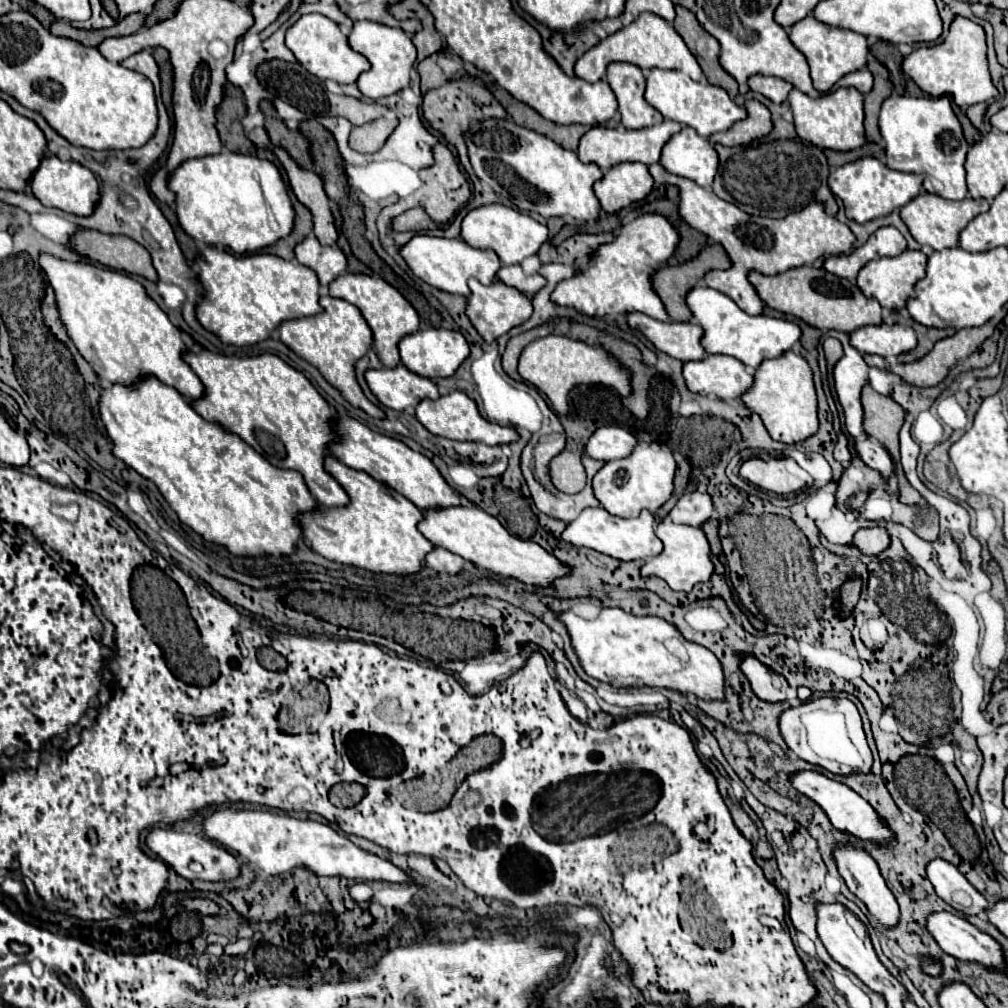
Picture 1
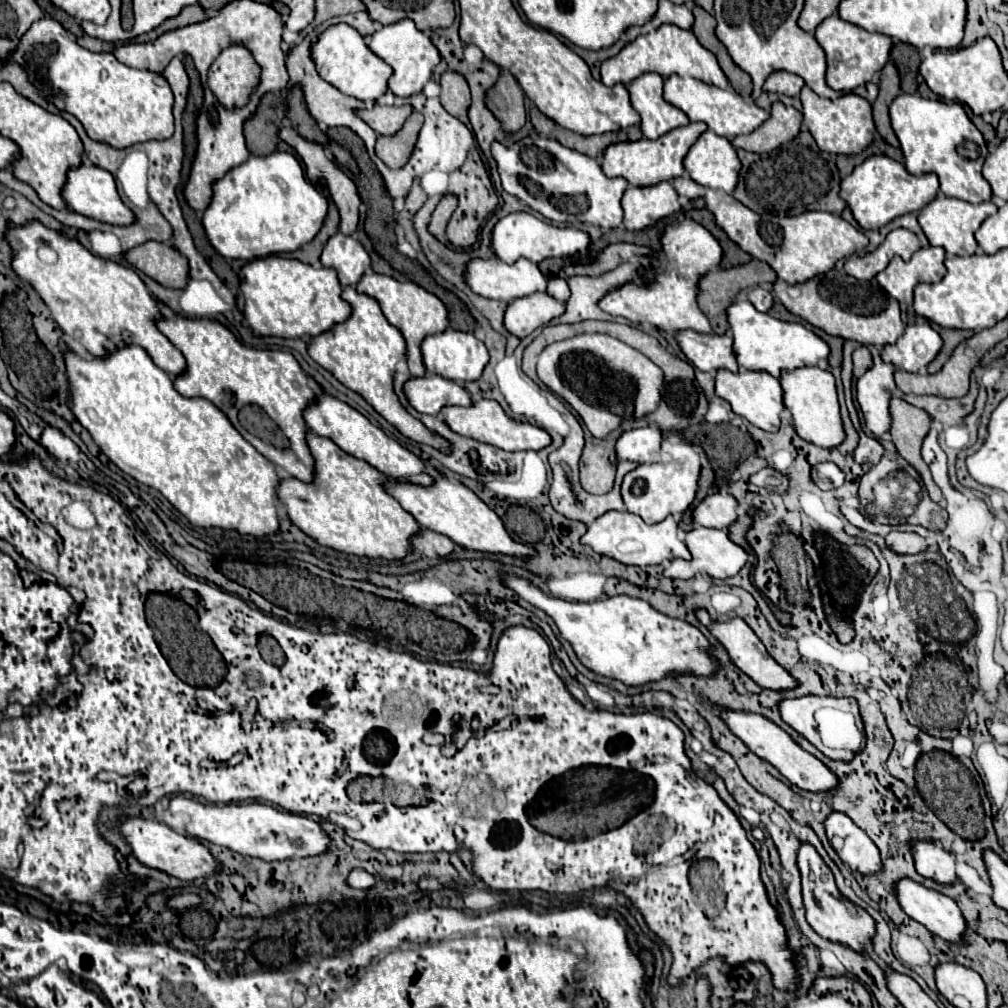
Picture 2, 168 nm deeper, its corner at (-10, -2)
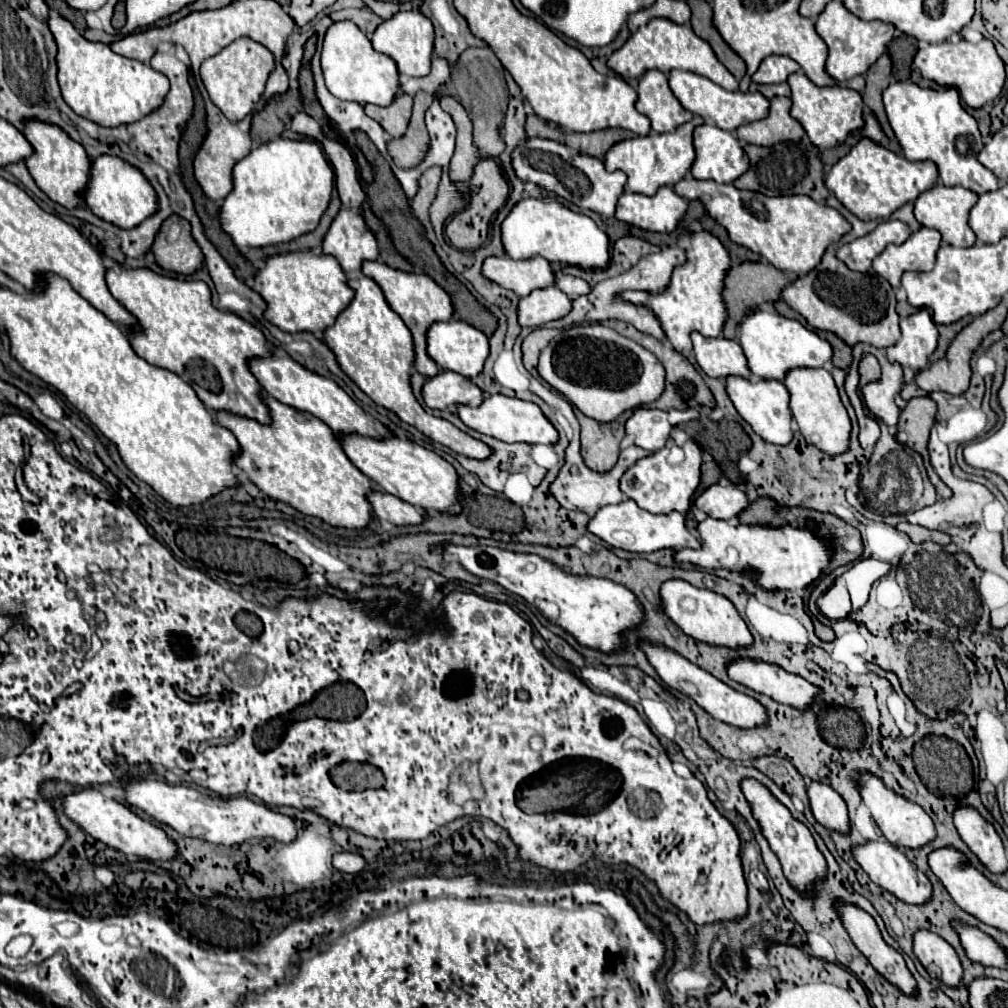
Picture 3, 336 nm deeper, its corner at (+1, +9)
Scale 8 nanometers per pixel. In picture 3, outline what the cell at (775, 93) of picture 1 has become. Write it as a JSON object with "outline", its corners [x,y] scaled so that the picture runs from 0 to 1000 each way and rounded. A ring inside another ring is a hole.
{"outline":[[[763,55],[761,59],[755,61],[751,72],[747,74],[749,82],[761,82],[761,84],[769,84],[769,82],[779,82],[781,76],[785,72],[793,70],[793,64],[785,59],[785,57],[777,57],[777,55]]]}

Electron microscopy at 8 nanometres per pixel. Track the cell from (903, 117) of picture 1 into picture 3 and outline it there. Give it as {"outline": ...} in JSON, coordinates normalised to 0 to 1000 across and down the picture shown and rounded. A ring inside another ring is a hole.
{"outline":[[[886,80],[876,90],[876,102],[878,102],[880,116],[882,116],[882,124],[888,130],[888,136],[902,160],[926,160],[932,168],[934,182],[939,186],[955,184],[957,188],[967,189],[969,193],[987,189],[991,186],[991,178],[969,160],[969,154],[975,148],[973,132],[969,128],[969,120],[953,106],[949,88],[928,90],[928,88],[914,88],[912,84],[908,84],[904,80]]]}

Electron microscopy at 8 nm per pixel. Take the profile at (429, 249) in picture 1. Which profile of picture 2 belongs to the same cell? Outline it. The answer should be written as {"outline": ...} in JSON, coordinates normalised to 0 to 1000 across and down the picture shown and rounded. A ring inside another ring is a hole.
{"outline":[[[486,254],[482,258],[478,256],[470,256],[466,262],[464,262],[464,268],[462,268],[462,280],[464,284],[480,294],[480,296],[488,296],[488,298],[500,298],[500,300],[508,300],[512,296],[520,296],[520,294],[526,294],[530,290],[542,290],[542,276],[540,272],[536,270],[534,262],[522,258],[522,256],[516,256],[512,262],[502,262],[498,258],[494,258],[492,254]]]}

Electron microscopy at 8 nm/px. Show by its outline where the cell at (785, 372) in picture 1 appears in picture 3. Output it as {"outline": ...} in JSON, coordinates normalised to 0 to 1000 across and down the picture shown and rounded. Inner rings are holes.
{"outline":[[[791,364],[781,368],[781,376],[777,376],[781,388],[785,390],[785,410],[799,434],[801,439],[813,443],[814,447],[822,451],[836,449],[842,439],[842,430],[844,430],[844,418],[842,412],[832,396],[828,378],[822,368],[818,366],[801,366],[801,364]]]}

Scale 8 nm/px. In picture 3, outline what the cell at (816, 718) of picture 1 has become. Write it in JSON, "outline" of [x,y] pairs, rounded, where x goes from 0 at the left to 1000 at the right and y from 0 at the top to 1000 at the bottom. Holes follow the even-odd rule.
{"outline":[[[731,654],[723,660],[723,672],[751,688],[763,689],[767,695],[783,699],[791,705],[807,701],[814,684],[805,680],[793,670],[781,668],[779,664],[765,658],[749,658],[745,654]]]}

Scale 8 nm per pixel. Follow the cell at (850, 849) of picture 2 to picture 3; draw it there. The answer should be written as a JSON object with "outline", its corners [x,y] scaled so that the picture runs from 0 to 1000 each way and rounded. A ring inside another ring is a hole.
{"outline":[[[805,775],[801,781],[805,805],[811,813],[813,818],[816,818],[820,824],[830,824],[830,826],[842,826],[842,809],[840,809],[840,799],[836,793],[832,793],[832,787],[828,787],[822,779]]]}

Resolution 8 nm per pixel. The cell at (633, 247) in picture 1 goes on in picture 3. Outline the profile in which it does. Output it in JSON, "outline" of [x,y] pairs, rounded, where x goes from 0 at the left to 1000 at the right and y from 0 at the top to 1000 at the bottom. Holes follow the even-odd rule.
{"outline":[[[699,227],[686,231],[684,241],[686,243],[680,247],[680,255],[682,255],[680,261],[670,265],[666,279],[654,293],[642,293],[642,289],[616,289],[612,293],[622,301],[630,301],[646,307],[656,318],[662,336],[672,348],[678,346],[686,348],[686,336],[684,336],[686,328],[693,328],[699,334],[713,334],[717,326],[717,318],[721,314],[715,297],[715,287],[717,287],[719,269],[725,265],[725,259],[719,245],[713,241],[709,233],[705,233]]]}

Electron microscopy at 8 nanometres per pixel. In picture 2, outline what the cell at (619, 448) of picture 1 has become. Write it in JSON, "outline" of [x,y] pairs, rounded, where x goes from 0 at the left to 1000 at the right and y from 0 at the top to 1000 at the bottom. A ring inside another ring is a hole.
{"outline":[[[639,423],[619,429],[611,438],[611,446],[615,456],[621,454],[639,460],[655,456],[655,440],[657,440],[657,427],[651,423]]]}

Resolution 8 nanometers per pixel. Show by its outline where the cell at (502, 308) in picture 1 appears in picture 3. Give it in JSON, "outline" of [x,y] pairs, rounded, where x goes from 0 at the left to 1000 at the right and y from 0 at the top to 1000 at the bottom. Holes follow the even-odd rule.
{"outline":[[[539,285],[527,289],[513,301],[513,318],[517,324],[537,324],[543,318],[563,313],[566,297],[553,285]]]}

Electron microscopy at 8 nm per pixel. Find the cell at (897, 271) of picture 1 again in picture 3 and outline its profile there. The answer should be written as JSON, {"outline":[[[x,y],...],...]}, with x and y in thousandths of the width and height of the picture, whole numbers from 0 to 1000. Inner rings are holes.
{"outline":[[[914,225],[894,245],[880,243],[878,249],[866,257],[866,267],[870,273],[880,277],[886,287],[890,287],[894,273],[898,269],[924,269],[926,267],[932,241],[934,241],[932,229]]]}

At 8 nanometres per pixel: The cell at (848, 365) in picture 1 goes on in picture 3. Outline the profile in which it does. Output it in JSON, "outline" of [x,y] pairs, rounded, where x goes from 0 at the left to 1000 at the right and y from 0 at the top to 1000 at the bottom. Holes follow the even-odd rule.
{"outline":[[[858,342],[858,344],[874,360],[874,374],[870,378],[862,378],[860,382],[856,382],[854,394],[864,412],[874,416],[882,424],[888,424],[890,416],[892,416],[892,404],[888,402],[886,394],[892,390],[892,386],[895,384],[896,367],[891,360],[880,358],[878,346],[870,346],[864,342]]]}

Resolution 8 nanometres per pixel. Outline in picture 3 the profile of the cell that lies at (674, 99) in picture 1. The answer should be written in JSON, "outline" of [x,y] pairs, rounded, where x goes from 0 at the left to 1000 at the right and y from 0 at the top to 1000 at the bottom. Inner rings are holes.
{"outline":[[[668,68],[664,74],[662,74],[662,80],[664,80],[664,86],[668,90],[668,94],[674,98],[674,102],[689,112],[689,114],[695,114],[699,120],[703,122],[709,122],[713,128],[719,128],[719,130],[729,130],[733,124],[739,124],[739,122],[745,122],[745,120],[751,120],[751,118],[757,118],[763,110],[763,100],[755,94],[755,92],[735,92],[735,90],[719,90],[717,86],[713,86],[711,82],[703,80],[701,76],[695,76],[695,74],[689,74],[686,70],[674,70],[674,68]]]}

